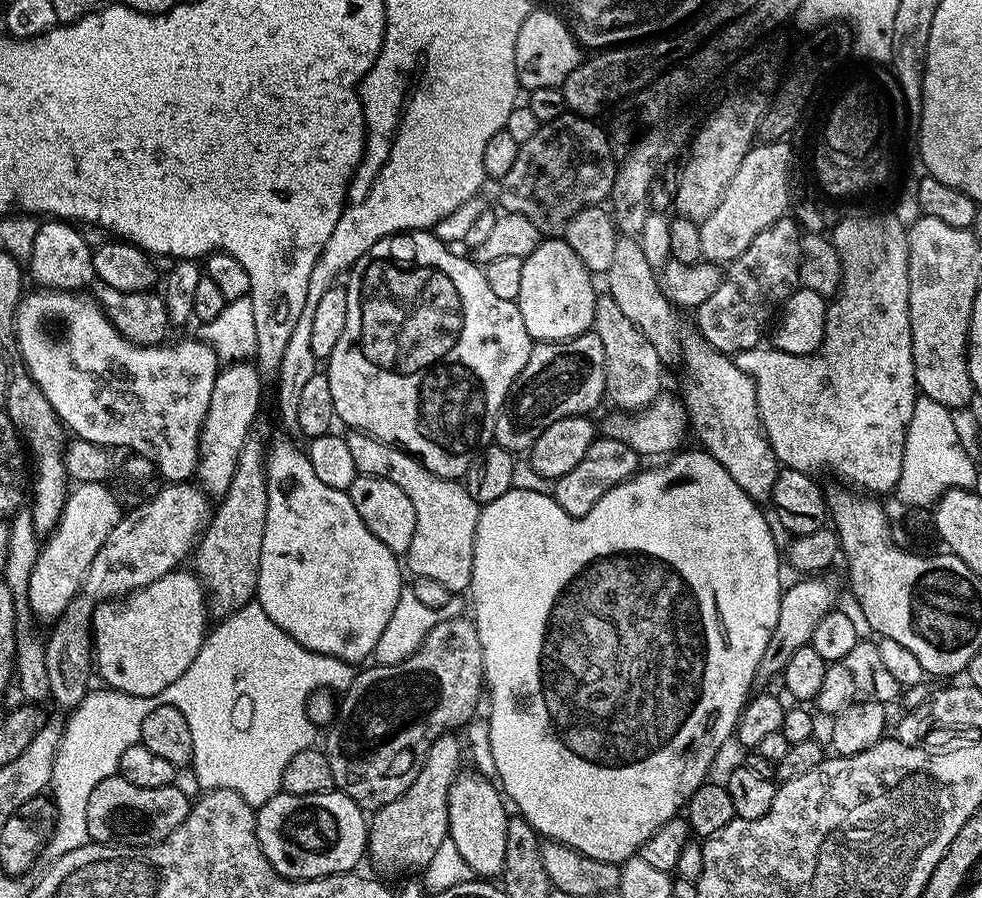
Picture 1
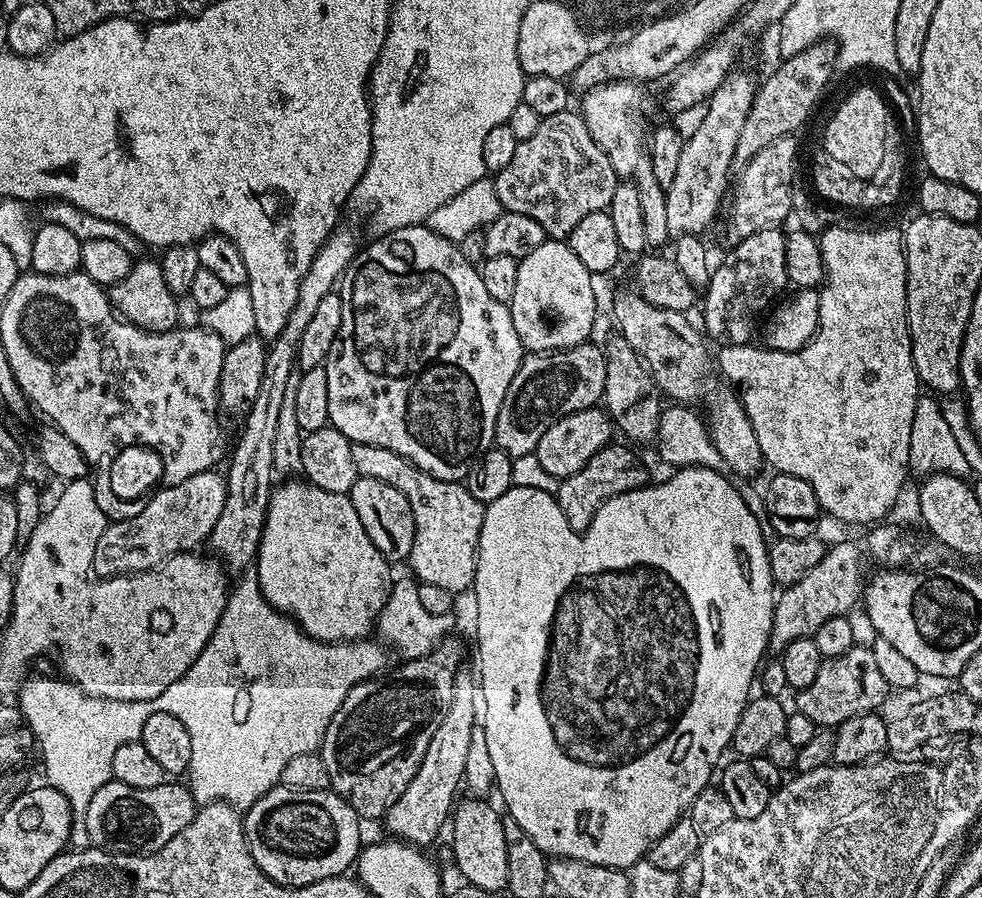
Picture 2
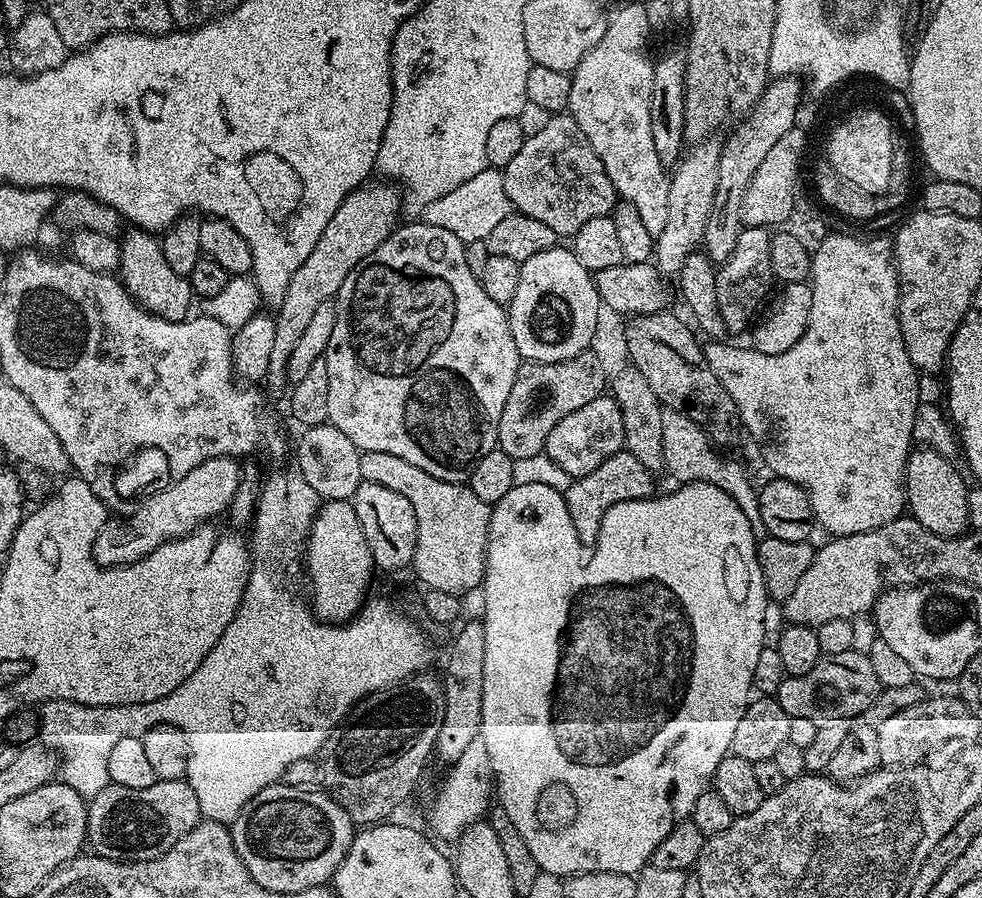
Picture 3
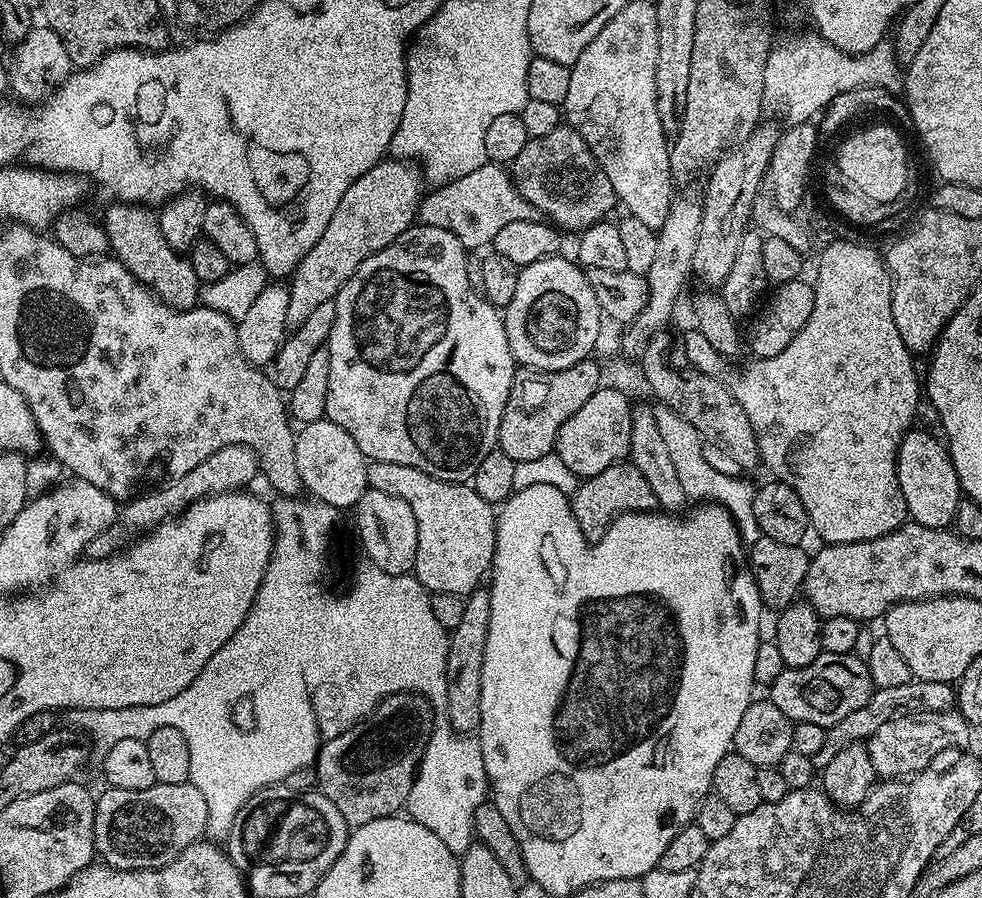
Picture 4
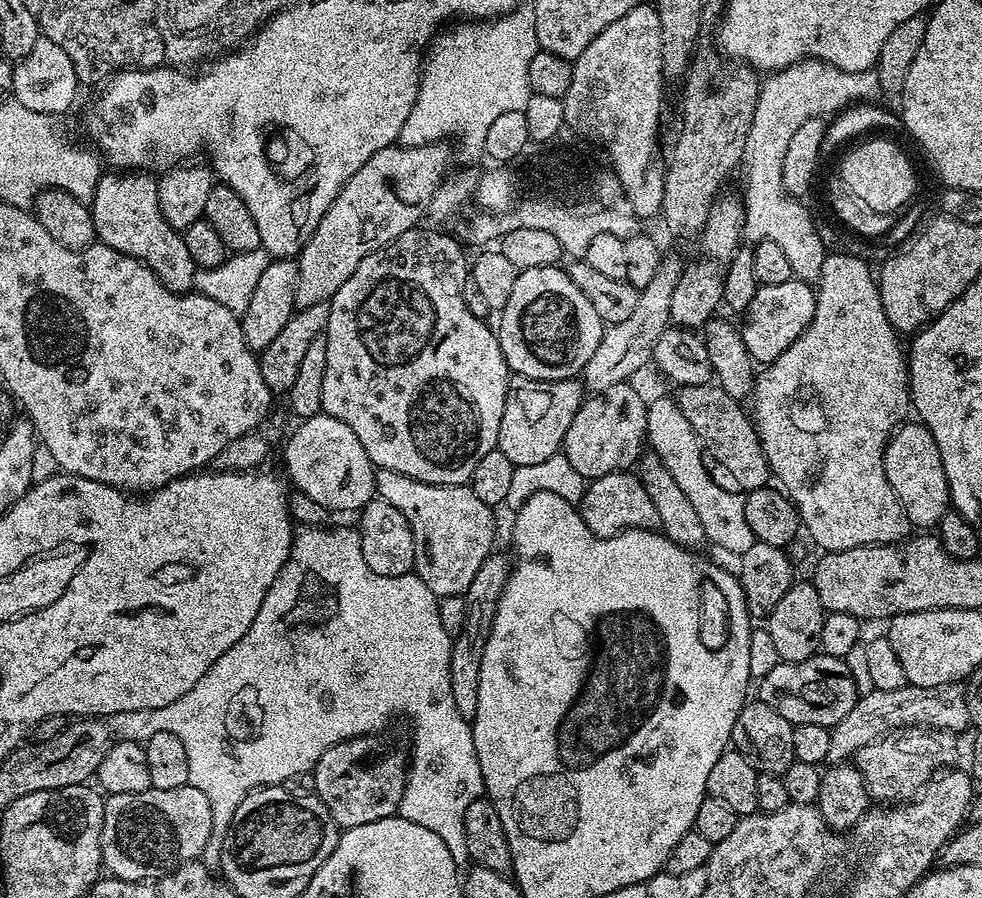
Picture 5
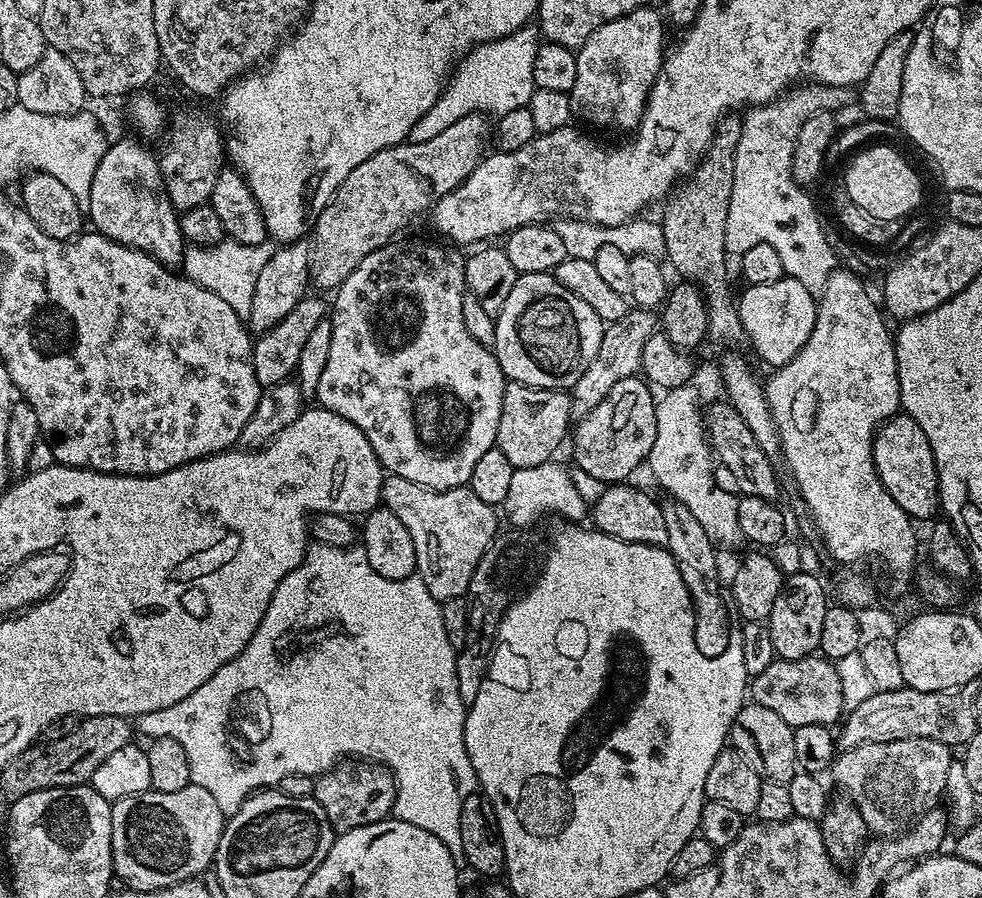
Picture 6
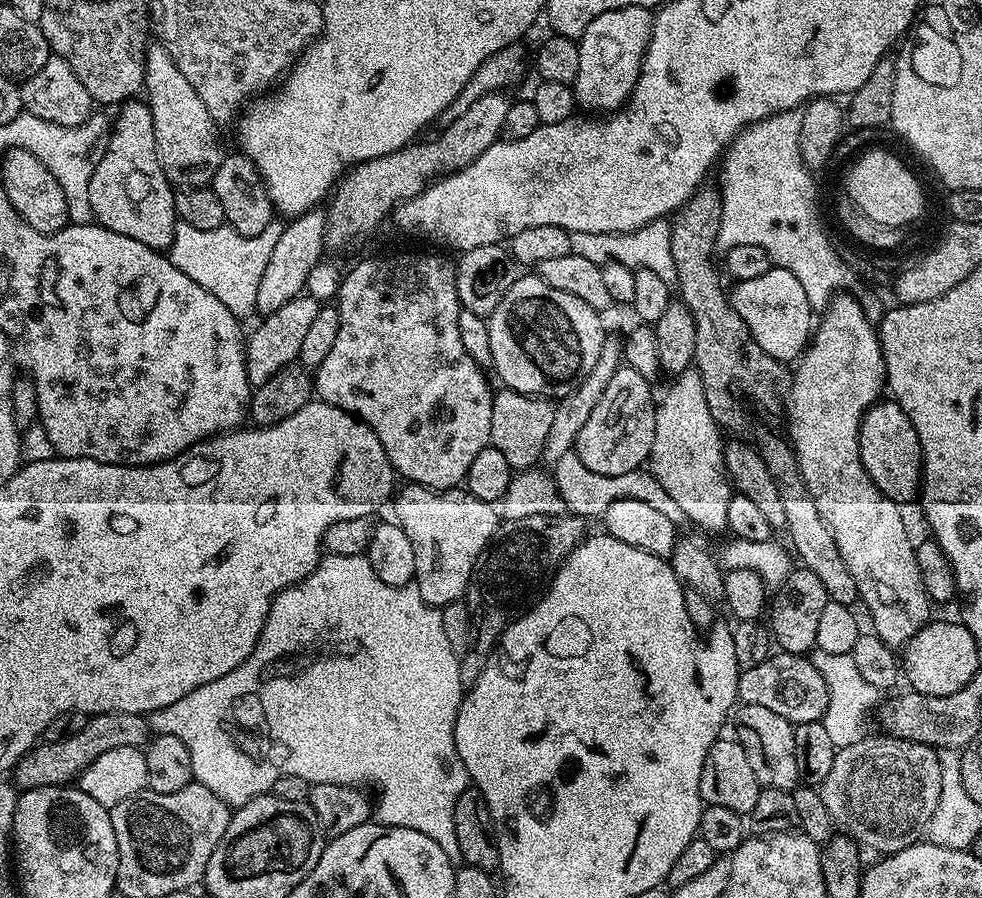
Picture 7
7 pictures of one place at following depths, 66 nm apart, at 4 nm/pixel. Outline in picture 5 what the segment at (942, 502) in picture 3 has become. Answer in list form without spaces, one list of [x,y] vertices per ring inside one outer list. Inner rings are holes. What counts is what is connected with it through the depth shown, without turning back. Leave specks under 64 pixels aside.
[[[905,422],[892,433],[884,451],[886,478],[906,514],[909,525],[920,530],[932,530],[939,525],[942,514],[950,510],[948,479],[942,470],[942,454],[938,454],[938,442],[924,424]]]

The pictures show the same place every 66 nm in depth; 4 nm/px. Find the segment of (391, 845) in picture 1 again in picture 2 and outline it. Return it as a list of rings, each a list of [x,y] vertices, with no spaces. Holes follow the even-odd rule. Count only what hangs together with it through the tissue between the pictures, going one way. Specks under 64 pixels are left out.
[[[467,670],[457,672],[454,678],[454,698],[450,698],[450,706],[438,726],[434,730],[434,738],[430,738],[430,746],[426,746],[426,754],[422,758],[422,766],[418,766],[418,774],[402,790],[398,802],[390,806],[390,810],[382,818],[382,824],[388,827],[387,835],[406,844],[425,846],[436,840],[440,831],[445,831],[457,803],[456,791],[464,784],[466,770],[466,754],[470,754],[470,742],[474,730],[478,727],[478,680]]]

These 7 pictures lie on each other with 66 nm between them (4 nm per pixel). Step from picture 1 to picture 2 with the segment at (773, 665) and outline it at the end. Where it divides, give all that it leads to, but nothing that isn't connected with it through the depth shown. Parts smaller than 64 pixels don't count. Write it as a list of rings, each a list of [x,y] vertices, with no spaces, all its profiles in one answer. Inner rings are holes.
[[[844,540],[825,551],[822,562],[809,570],[798,582],[785,587],[776,597],[776,609],[772,615],[772,633],[768,639],[768,652],[779,654],[790,642],[803,636],[815,637],[822,622],[830,618],[847,616],[862,600],[862,576],[860,580],[860,556],[856,544]]]

